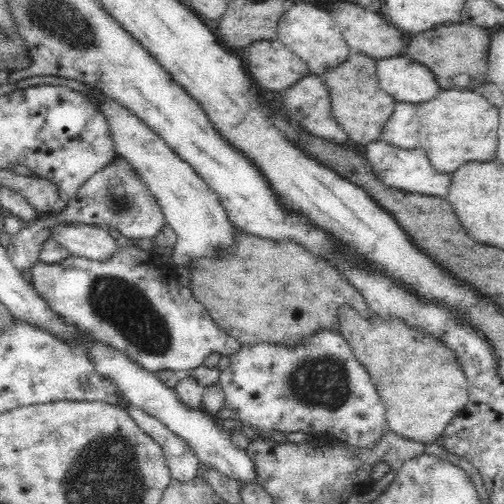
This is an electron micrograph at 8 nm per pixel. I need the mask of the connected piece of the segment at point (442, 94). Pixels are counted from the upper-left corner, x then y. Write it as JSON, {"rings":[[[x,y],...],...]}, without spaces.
{"rings":[[[456,87],[441,89],[435,98],[419,103],[416,108],[420,123],[419,147],[426,152],[434,170],[454,172],[464,162],[486,162],[497,158],[499,110],[488,104],[488,100],[475,90]]]}

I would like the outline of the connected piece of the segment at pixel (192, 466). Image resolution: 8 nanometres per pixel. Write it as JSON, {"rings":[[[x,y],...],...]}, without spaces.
{"rings":[[[129,404],[125,409],[142,432],[146,432],[146,435],[162,448],[172,479],[188,482],[200,476],[199,458],[186,445],[184,439],[175,436],[163,422],[148,416],[141,408]]]}

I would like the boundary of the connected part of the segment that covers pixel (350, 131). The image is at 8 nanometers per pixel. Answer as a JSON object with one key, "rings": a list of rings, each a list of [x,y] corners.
{"rings":[[[350,53],[342,64],[321,75],[328,87],[332,114],[340,128],[349,136],[349,144],[366,145],[380,139],[382,128],[396,104],[394,98],[379,87],[376,61],[362,53]]]}

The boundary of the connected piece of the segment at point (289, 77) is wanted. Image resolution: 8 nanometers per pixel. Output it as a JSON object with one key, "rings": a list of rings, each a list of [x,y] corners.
{"rings":[[[277,38],[253,42],[246,49],[245,70],[266,91],[283,92],[309,74],[307,64]]]}

